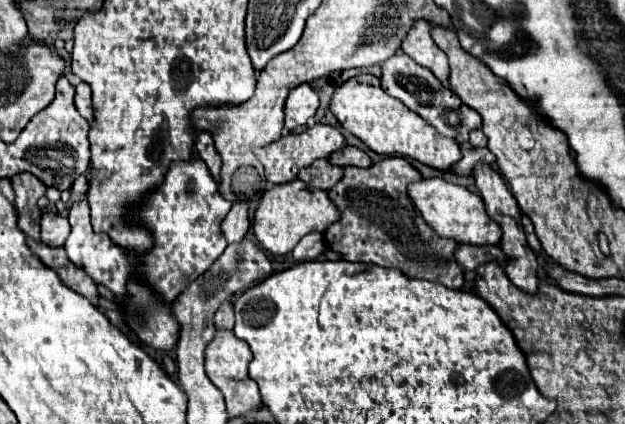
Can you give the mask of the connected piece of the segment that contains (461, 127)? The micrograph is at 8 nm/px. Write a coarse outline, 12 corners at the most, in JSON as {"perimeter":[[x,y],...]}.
{"perimeter":[[405,53],[381,85],[437,133],[461,139],[481,115]]}

